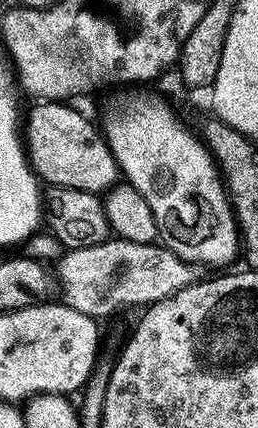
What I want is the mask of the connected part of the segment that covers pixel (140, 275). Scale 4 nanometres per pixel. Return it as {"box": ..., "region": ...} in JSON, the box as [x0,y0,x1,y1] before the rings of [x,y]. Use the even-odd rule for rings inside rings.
{"box":[54,238,198,320],"region":[[[117,238],[65,251],[57,260],[54,272],[59,289],[62,288],[61,303],[97,320],[103,320],[122,306],[160,302],[182,287],[191,286],[198,278],[195,265],[182,261],[162,244]]]}

